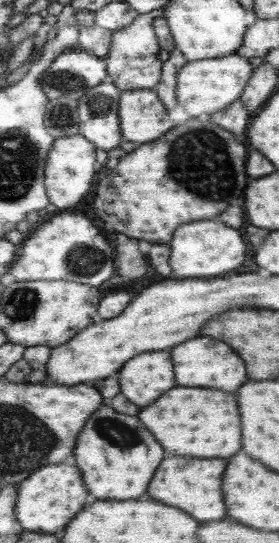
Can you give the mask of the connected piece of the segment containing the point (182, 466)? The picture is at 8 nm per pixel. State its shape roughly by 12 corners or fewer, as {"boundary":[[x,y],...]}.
{"boundary":[[163,459],[145,495],[197,521],[226,515],[223,459]]}

